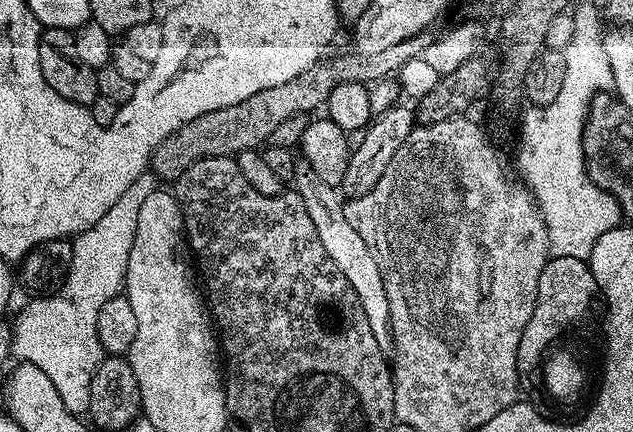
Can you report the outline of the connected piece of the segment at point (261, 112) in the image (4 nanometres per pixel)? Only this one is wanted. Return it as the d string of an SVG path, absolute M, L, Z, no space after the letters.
M428 28L417 33L412 39L400 39L400 43L386 48L385 51L376 51L376 55L338 57L331 62L331 59L323 59L317 65L308 67L308 71L296 75L296 79L288 79L288 83L280 83L280 87L268 87L268 91L260 91L257 95L252 95L252 99L244 99L232 107L220 107L220 111L208 111L204 115L192 119L192 123L184 123L184 127L172 131L172 135L168 135L168 139L161 141L156 147L154 156L150 158L149 168L159 182L173 183L180 179L180 175L184 175L184 171L188 171L188 167L192 167L192 163L200 163L200 159L205 157L237 158L240 151L261 150L269 142L272 131L276 131L277 125L284 123L284 119L292 119L292 115L300 115L301 113L313 114L313 109L321 110L325 106L328 95L332 95L332 87L345 81L373 83L389 78L391 75L397 74L398 69L404 67L404 63L408 63L408 59L422 57L424 51L428 47L432 47L435 36L435 30Z

